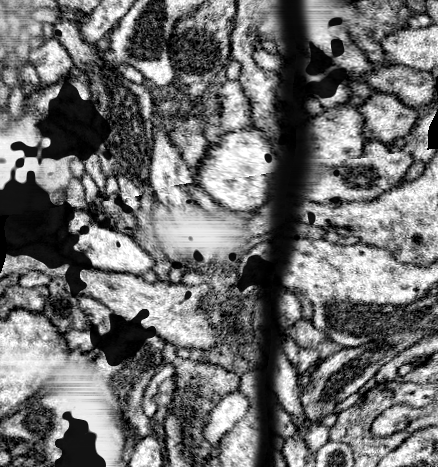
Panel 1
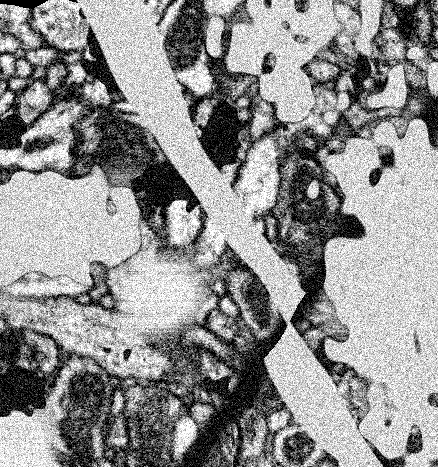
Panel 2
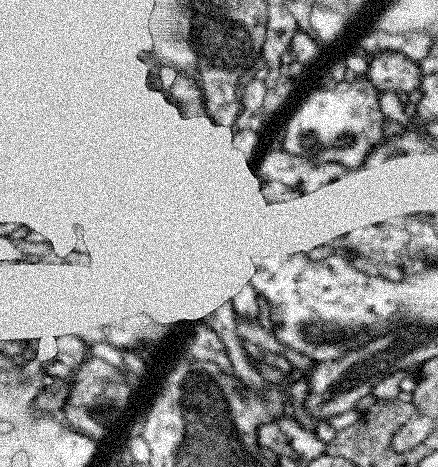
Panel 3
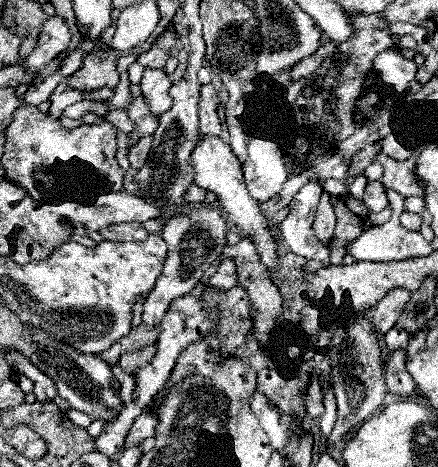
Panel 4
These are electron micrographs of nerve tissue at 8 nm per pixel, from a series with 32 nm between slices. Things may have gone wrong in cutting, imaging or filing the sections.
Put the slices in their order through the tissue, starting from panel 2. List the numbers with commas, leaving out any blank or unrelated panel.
2, 1, 4, 3

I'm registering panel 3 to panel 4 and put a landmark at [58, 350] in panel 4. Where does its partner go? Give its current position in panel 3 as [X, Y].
[369, 356]

